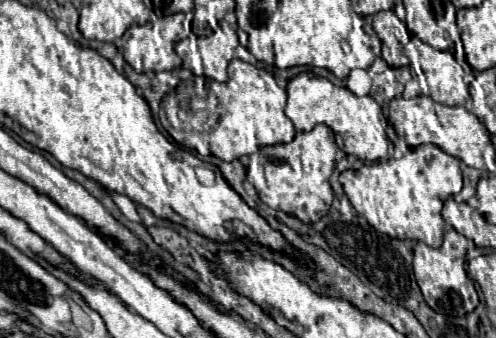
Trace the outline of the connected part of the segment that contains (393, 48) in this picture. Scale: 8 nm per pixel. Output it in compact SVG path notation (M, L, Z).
M378 12L374 14L374 30L382 40L382 58L388 66L409 65L409 59L404 56L404 46L411 38L406 24L400 22L394 12Z

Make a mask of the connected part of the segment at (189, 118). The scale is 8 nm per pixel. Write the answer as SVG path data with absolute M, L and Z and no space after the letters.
M234 58L228 64L228 76L230 80L220 84L204 76L197 76L190 84L178 84L174 90L170 90L160 108L160 120L166 132L184 148L195 150L201 156L214 154L216 158L224 162L238 160L240 156L250 156L258 152L262 146L272 146L272 144L284 144L294 138L294 124L290 118L284 114L286 106L286 90L282 90L274 76L268 74L266 70L258 70L256 66L242 62Z

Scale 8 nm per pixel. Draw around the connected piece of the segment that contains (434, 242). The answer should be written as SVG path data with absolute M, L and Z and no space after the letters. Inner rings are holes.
M426 144L412 150L402 160L380 160L366 164L360 170L346 170L340 174L340 184L356 212L364 216L378 232L438 248L444 236L444 220L440 210L446 198L462 190L462 174L458 158Z

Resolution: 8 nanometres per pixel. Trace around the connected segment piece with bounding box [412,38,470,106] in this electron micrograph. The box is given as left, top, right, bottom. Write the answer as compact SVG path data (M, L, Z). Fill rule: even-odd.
M412 38L420 56L422 70L430 86L430 98L446 106L462 106L470 94L462 76L464 70L450 52L440 52L418 38Z

